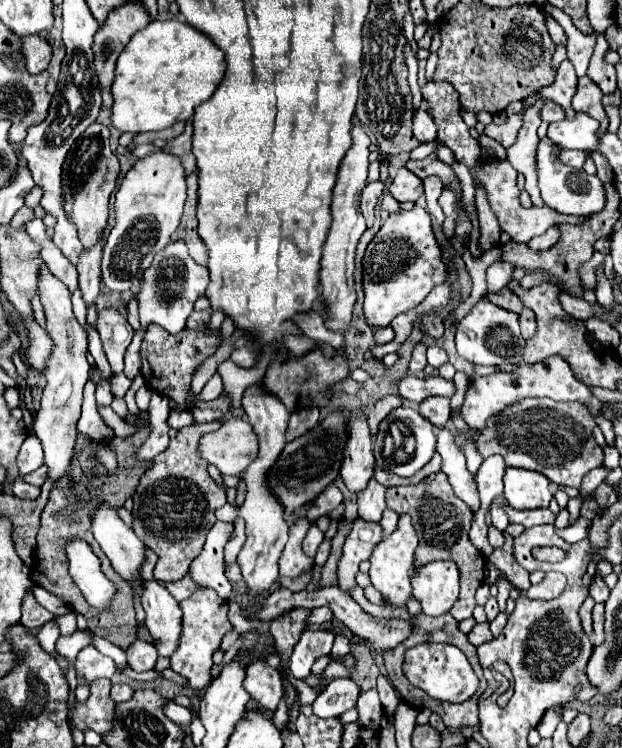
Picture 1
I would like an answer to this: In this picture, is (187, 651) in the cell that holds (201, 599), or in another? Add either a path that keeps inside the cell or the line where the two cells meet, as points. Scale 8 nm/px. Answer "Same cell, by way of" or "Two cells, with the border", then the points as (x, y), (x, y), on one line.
Same cell, by way of (197, 625)

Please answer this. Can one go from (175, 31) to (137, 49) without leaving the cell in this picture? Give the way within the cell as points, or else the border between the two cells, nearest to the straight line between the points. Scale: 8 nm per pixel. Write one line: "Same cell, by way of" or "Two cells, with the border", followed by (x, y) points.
Same cell, by way of (156, 46)

